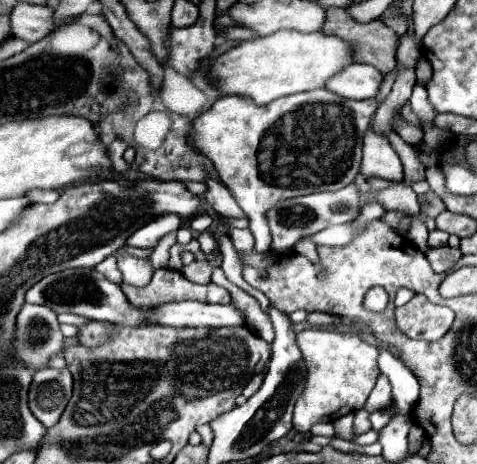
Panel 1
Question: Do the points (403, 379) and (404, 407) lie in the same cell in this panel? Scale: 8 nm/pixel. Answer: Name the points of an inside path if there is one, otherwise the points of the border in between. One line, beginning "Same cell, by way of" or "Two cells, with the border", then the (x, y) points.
Same cell, by way of (403, 404)

